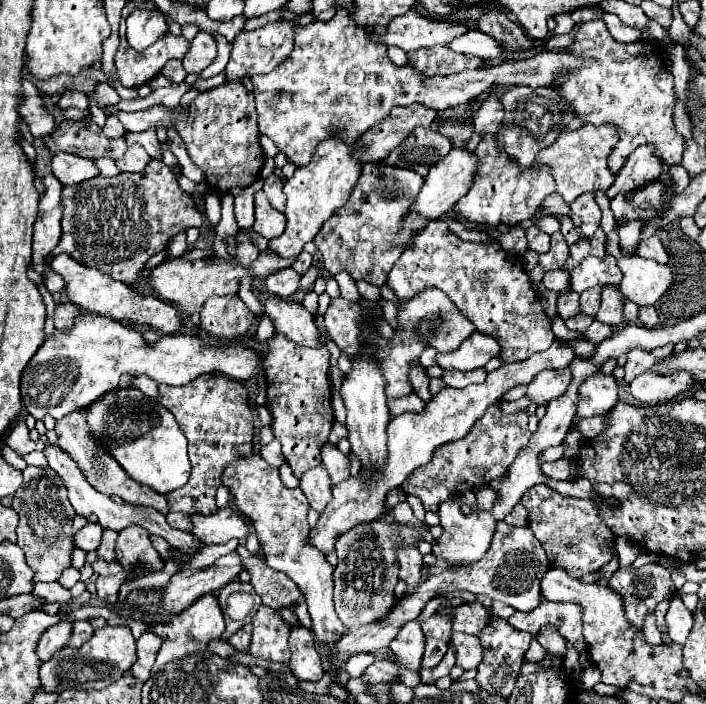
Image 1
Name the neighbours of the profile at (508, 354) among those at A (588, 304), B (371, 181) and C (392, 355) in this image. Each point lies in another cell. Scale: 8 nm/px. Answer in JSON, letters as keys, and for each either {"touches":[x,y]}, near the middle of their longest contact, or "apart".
{"A":"apart","B":{"touches":[393,265]},"C":{"touches":[449,298]}}

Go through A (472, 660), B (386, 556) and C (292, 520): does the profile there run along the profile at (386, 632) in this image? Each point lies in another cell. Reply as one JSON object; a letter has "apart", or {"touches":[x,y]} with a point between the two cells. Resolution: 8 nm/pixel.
{"A":"apart","B":{"touches":[373,621]},"C":{"touches":[339,639]}}

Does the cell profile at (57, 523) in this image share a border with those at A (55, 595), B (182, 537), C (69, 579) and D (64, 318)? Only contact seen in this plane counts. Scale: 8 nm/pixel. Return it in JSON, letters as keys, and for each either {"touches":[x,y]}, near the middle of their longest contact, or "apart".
{"A":{"touches":[45,582]},"B":{"touches":[64,487]},"C":{"touches":[62,572]},"D":"apart"}

